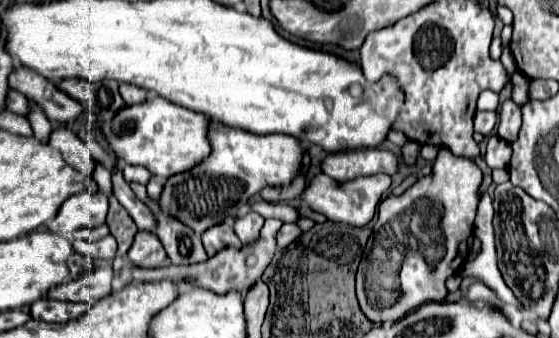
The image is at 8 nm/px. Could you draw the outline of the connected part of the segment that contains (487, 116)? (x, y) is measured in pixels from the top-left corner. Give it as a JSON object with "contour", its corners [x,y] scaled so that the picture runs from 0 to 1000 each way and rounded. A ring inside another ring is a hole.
{"contour":[[[853,328],[850,334],[850,388],[875,399],[889,364],[889,328]]]}

